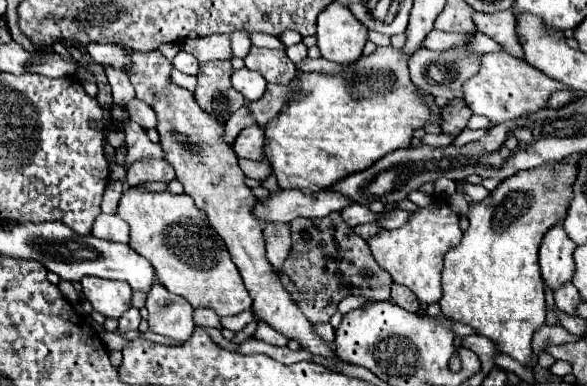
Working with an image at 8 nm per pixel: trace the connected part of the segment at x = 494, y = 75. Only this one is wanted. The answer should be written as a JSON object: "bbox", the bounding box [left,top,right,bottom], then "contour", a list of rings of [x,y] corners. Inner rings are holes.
{"bbox":[464,51,568,125],"contour":[[[498,51],[498,53],[486,53],[480,57],[478,73],[464,83],[464,101],[472,109],[472,113],[484,115],[490,119],[492,125],[498,125],[528,113],[536,113],[546,105],[546,99],[550,97],[550,93],[558,89],[568,89],[568,87],[550,79],[548,75],[534,69],[526,61],[514,59],[506,51]]]}

